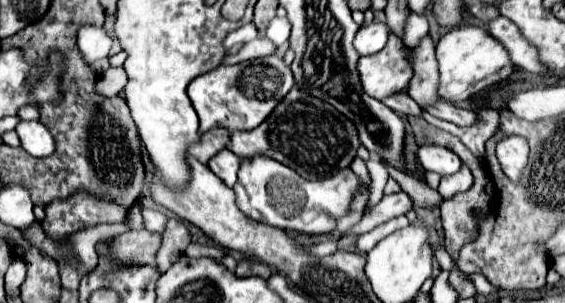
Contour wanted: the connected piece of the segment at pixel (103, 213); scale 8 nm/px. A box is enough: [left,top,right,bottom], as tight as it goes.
[41,192,127,244]

